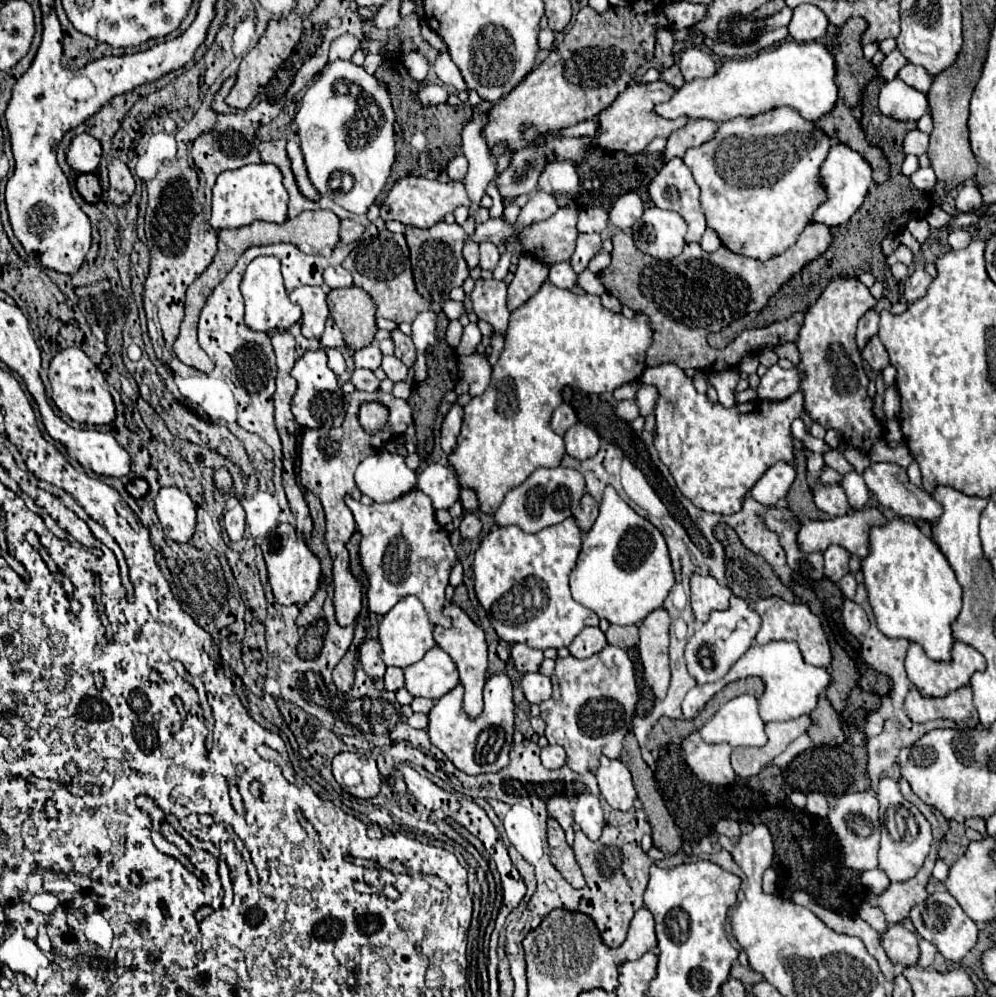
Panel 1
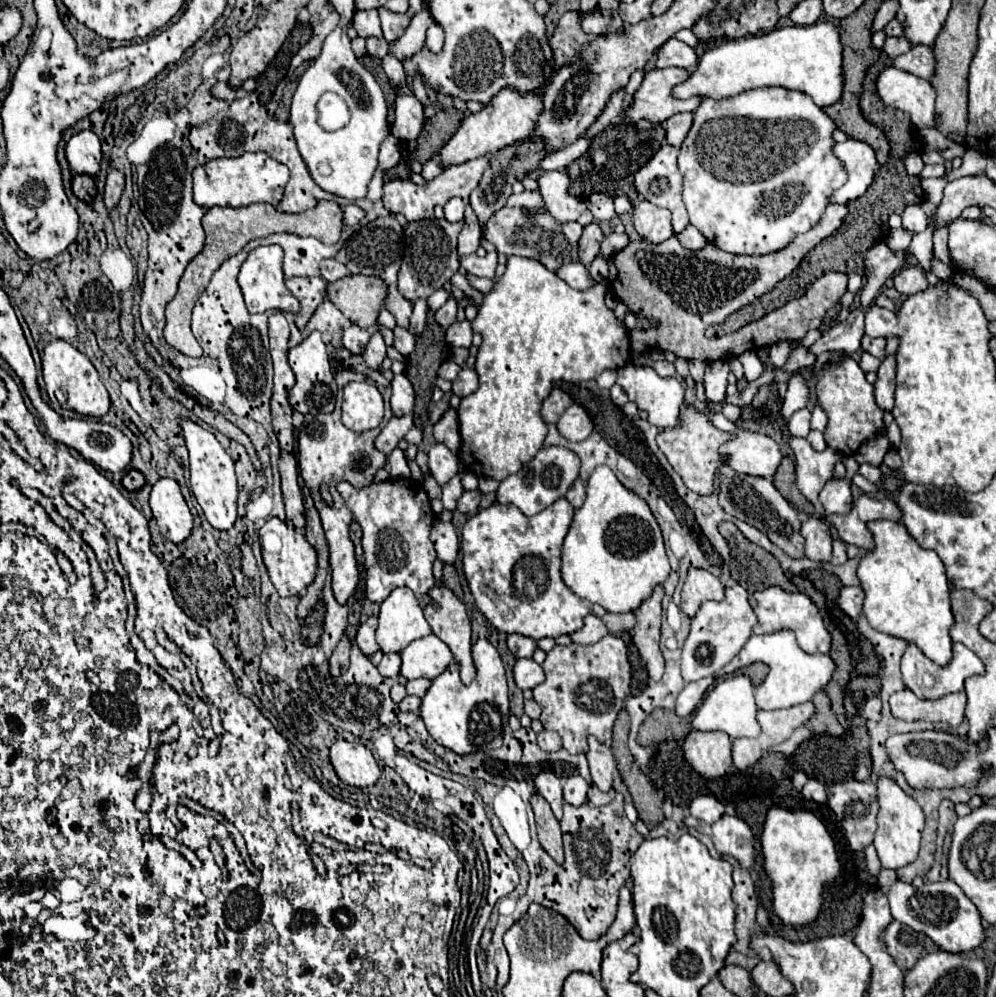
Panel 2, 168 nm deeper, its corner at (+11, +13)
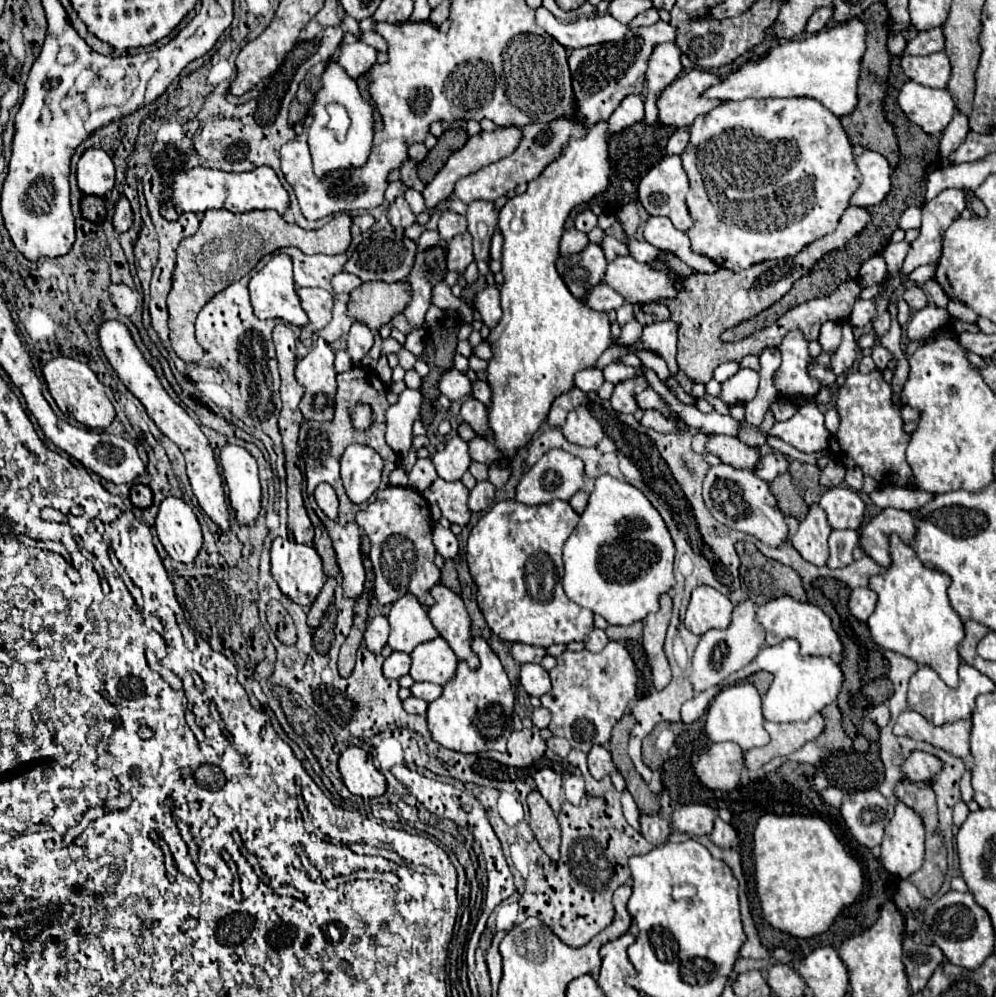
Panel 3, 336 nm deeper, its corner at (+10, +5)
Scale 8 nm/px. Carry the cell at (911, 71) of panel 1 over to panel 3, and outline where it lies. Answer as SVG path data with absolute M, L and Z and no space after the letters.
M934 52L928 56L904 56L902 70L910 80L930 88L946 88L950 78L950 62L944 52Z

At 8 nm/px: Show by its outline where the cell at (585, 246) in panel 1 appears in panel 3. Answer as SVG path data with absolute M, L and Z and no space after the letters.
M604 236L600 242L600 248L604 250L604 256L608 262L612 262L620 254L628 254L628 248L624 242L618 242L614 236Z

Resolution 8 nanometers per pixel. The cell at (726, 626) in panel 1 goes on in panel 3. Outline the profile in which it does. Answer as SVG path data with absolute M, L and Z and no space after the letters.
M742 600L740 604L734 606L734 612L732 612L732 622L728 628L724 630L708 630L706 634L700 636L700 642L694 650L694 656L692 656L692 674L690 674L690 682L692 682L692 688L694 692L702 692L702 690L708 690L712 686L718 686L726 676L734 674L736 670L744 668L746 664L750 664L758 650L766 644L764 642L764 626L758 624L754 620L754 602L752 600Z

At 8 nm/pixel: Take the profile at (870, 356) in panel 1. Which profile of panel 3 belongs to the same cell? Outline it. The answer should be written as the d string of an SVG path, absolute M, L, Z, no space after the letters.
M874 344L872 346L872 358L874 358L878 370L884 370L888 366L888 362L892 360L892 354L882 344Z

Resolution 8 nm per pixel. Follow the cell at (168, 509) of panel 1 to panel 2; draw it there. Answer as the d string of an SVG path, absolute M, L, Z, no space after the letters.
M161 478L151 490L151 510L161 534L173 544L183 544L193 530L193 514L171 478Z

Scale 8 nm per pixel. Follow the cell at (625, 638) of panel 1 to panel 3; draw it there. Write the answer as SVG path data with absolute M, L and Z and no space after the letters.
M634 622L630 626L608 626L606 636L610 640L638 640L642 636L642 622Z

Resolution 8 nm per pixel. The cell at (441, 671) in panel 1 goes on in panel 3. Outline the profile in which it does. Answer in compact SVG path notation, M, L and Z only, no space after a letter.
M440 636L430 642L424 642L422 646L416 646L410 658L412 658L410 676L416 682L432 682L442 686L454 676L458 666L452 648Z

